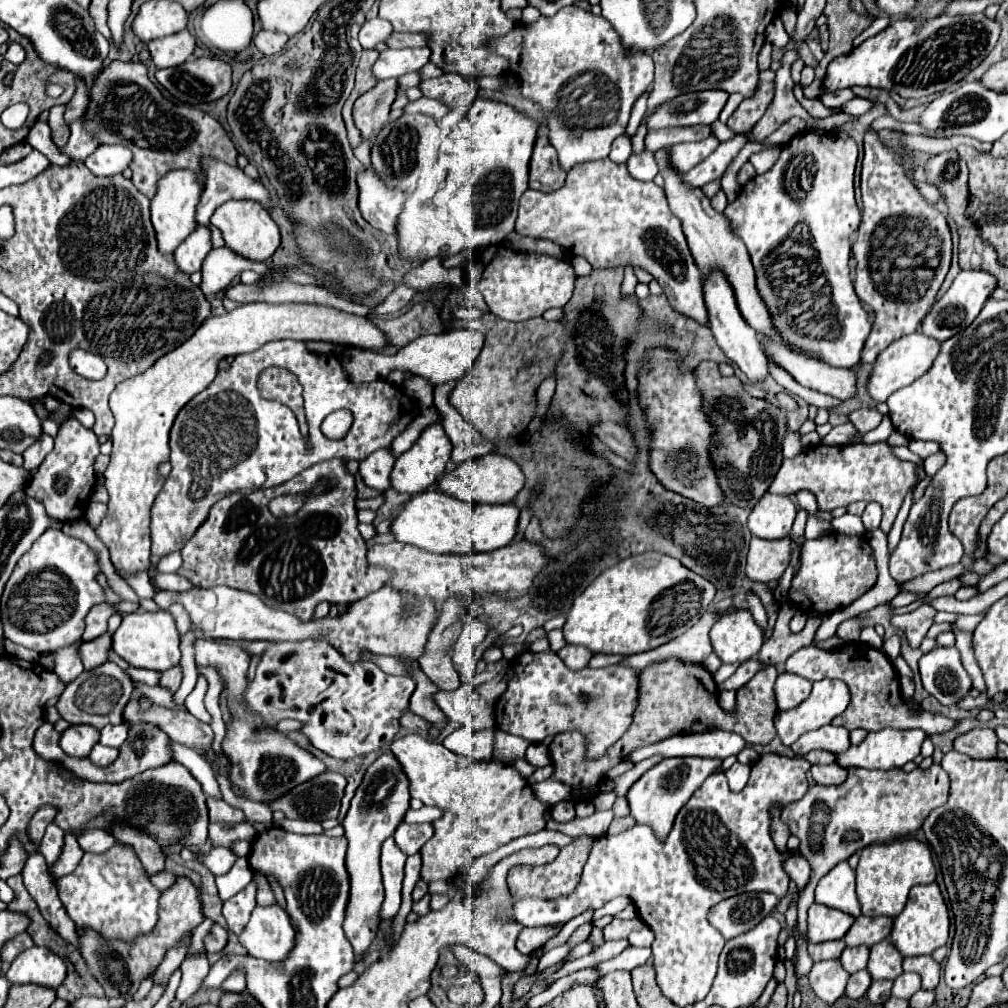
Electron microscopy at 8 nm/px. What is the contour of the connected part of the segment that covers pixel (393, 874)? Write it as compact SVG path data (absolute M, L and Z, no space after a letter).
M393 837L385 839L381 847L381 875L385 885L385 901L379 911L381 921L393 919L401 907L401 883L403 883L405 859L407 855L395 845Z

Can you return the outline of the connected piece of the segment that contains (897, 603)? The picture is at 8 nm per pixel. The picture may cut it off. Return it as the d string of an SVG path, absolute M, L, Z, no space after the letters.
M899 593L893 601L891 601L891 605L893 607L905 607L905 605L911 605L913 601L919 601L919 599L923 599L925 595L919 595L919 593Z

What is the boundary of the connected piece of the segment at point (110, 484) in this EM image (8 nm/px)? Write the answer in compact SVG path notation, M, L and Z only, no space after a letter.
M249 303L241 305L235 311L229 311L221 317L207 317L207 321L197 329L197 333L161 357L155 365L151 365L145 373L135 375L131 379L125 379L123 383L117 385L117 389L109 397L109 407L115 417L115 427L113 427L113 451L111 451L111 463L105 471L105 489L109 491L109 511L107 517L101 521L99 529L95 531L99 539L107 545L111 553L111 561L117 569L123 573L135 573L135 571L147 571L151 567L149 553L151 553L151 537L149 537L149 513L153 507L155 497L159 495L165 477L159 475L159 465L169 461L169 431L171 425L177 417L177 413L205 387L211 385L211 381L217 375L219 361L225 357L237 357L243 353L253 353L261 349L261 345L269 341L281 341L281 339L295 339L295 341L325 341L325 343L335 343L335 345L349 345L355 349L385 349L389 347L387 335L377 329L377 325L369 317L359 317L353 313L339 311L329 305L301 305L301 303Z

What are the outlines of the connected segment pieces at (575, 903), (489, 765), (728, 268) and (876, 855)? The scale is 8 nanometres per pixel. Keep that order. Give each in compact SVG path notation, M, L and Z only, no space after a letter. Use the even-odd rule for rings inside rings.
M763 753L761 759L751 767L749 783L747 783L745 789L739 791L739 793L733 793L733 791L729 789L727 777L725 777L723 773L713 773L713 775L709 775L709 777L703 781L703 785L693 793L693 797L687 801L687 805L677 813L675 823L673 823L673 829L669 831L669 835L667 835L665 841L659 841L659 839L649 831L647 825L633 825L633 827L629 827L629 829L625 829L625 831L621 831L621 833L617 833L617 835L605 833L605 835L601 835L601 837L597 837L597 839L593 841L591 851L589 851L589 859L587 859L585 869L583 869L583 875L581 875L581 881L579 881L579 885L575 887L575 891L573 891L571 895L567 895L567 897L557 897L557 899L549 899L549 901L537 899L537 897L521 897L521 899L511 897L511 899L513 899L513 901L511 901L511 909L505 911L505 915L501 915L501 919L503 919L503 921L509 921L509 923L511 923L511 921L513 921L513 923L519 923L519 925L523 925L523 927L565 924L573 917L585 913L587 909L599 909L599 907L603 907L607 901L611 901L613 897L625 895L625 897L633 899L633 903L635 903L635 907L637 907L639 919L641 919L643 923L647 923L647 925L651 927L651 931L655 933L653 959L655 959L655 969L657 969L657 983L659 983L663 995L665 995L667 999L671 999L671 1001L673 1001L675 1005L679 1005L679 1007L685 1007L685 1005L691 1005L691 1003L695 1003L695 1001L701 1001L701 999L709 993L709 989L711 989L711 983L713 983L713 979L715 979L715 975L717 975L717 959L719 959L719 953L721 953L721 949L723 949L723 945L725 945L723 935L707 921L709 909L711 909L713 905L717 905L719 901L729 899L729 897L739 895L739 893L769 891L769 893L775 893L775 895L781 899L781 897L785 897L785 893L787 893L787 889L789 889L789 881L791 881L791 879L789 879L789 873L787 873L785 867L783 867L783 865L785 865L785 859L789 857L789 851L783 851L783 855L781 855L781 853L775 849L775 845L773 845L773 841L771 841L771 837L769 837L769 809L771 809L773 803L793 803L793 801L797 801L797 799L801 799L801 797L805 795L805 791L807 791L807 777L805 777L805 773L809 771L809 767L811 767L811 765L809 765L807 759L791 759L791 757L781 757L781 755L775 755L775 753ZM685 839L697 841L697 869L695 869L695 865L693 865L693 861L691 861L691 857L689 857L689 853L687 853Z
M417 733L397 737L391 743L391 751L411 781L411 797L443 811L441 819L431 823L433 837L421 849L421 879L427 884L453 879L477 857L517 837L545 829L545 813L551 807L535 797L529 781L521 777L513 765L461 757L443 747L443 743L425 739Z
M661 149L655 153L657 155L657 163L659 163L659 171L661 175L665 177L665 193L667 193L667 199L669 199L669 207L671 211L681 219L683 223L683 233L687 237L687 245L691 249L691 255L695 257L695 263L699 267L699 271L703 275L711 273L711 271L719 271L725 275L725 279L729 281L729 285L733 287L733 293L735 293L735 301L737 301L737 307L741 311L741 317L747 321L749 327L753 327L757 333L769 337L771 341L775 343L783 343L781 335L777 333L775 325L773 325L773 319L771 319L771 313L763 301L763 297L759 295L757 291L757 283L755 283L755 269L753 269L753 263L749 259L749 253L747 253L747 247L745 243L733 233L733 229L729 227L729 219L723 215L723 213L717 213L711 205L709 205L709 199L703 195L701 189L689 189L685 183L683 183L683 177L671 169L671 165L667 163L669 155L667 155L667 149Z
M907 837L907 839L897 839L891 843L875 843L867 845L861 851L861 859L857 865L857 897L861 903L861 911L865 915L889 915L897 917L905 903L911 887L923 885L923 883L933 883L937 877L931 851L927 849L925 843Z

